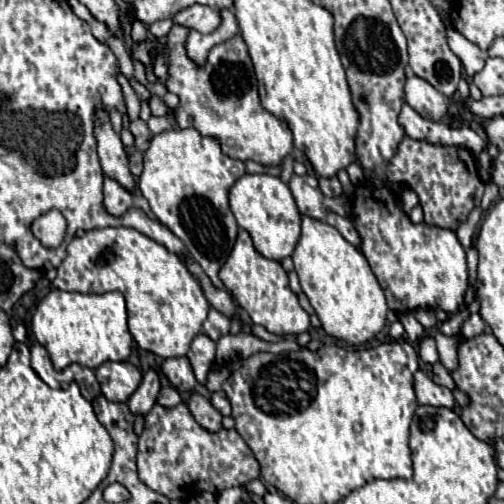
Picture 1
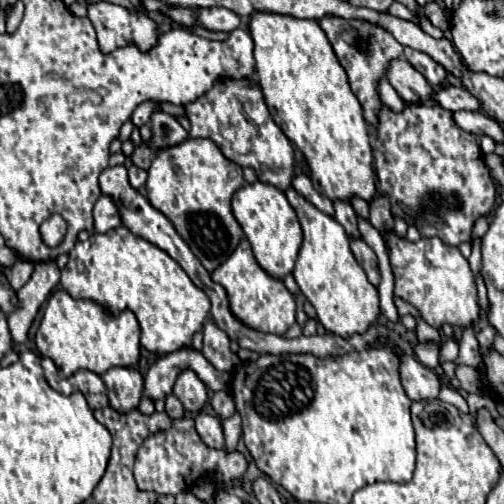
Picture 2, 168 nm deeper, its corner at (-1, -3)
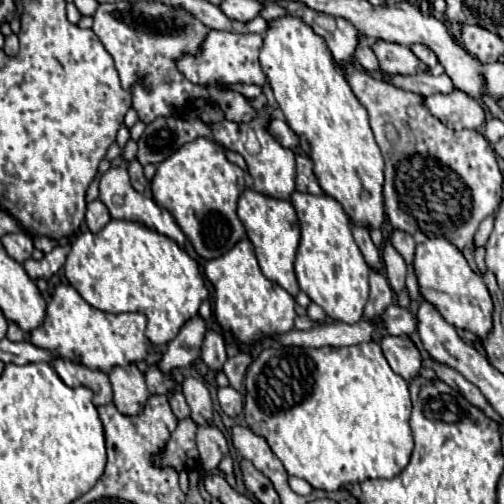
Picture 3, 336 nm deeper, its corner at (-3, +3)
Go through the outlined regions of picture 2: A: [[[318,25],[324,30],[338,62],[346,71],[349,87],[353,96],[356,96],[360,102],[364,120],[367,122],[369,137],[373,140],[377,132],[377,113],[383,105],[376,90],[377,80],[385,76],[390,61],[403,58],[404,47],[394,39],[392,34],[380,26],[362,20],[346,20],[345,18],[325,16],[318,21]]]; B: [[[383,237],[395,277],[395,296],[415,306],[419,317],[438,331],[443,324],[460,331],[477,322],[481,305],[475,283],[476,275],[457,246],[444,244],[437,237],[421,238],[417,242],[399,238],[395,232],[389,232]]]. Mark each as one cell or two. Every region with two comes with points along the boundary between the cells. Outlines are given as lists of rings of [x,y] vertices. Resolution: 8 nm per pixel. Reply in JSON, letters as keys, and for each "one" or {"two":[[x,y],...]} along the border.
{"A":"one","B":"one"}

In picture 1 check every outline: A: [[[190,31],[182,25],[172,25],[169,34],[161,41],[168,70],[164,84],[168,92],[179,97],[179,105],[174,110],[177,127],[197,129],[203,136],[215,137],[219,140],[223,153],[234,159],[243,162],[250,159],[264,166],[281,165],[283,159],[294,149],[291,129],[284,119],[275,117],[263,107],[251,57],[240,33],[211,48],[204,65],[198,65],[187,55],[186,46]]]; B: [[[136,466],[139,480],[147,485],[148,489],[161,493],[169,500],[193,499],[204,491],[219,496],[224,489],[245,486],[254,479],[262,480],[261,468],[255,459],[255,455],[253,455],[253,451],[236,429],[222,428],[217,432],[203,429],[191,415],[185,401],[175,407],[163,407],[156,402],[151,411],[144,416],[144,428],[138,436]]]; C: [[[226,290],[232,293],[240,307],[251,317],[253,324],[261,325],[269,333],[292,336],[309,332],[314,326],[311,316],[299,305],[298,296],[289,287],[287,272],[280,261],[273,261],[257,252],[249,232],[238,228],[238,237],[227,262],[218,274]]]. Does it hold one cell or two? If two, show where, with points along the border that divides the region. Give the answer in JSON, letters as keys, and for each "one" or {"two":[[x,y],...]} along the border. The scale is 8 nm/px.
{"A":"one","B":"one","C":"one"}

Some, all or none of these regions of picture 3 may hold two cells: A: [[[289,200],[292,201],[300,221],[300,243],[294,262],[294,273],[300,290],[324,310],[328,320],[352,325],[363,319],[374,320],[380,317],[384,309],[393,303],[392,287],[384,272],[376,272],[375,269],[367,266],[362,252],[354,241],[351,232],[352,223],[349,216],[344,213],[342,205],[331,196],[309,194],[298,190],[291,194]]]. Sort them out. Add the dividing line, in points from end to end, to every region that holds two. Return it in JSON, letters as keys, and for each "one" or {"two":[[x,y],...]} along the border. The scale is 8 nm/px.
{"A":{"two":[[371,269],[368,272],[369,291],[363,308],[363,318]]}}

